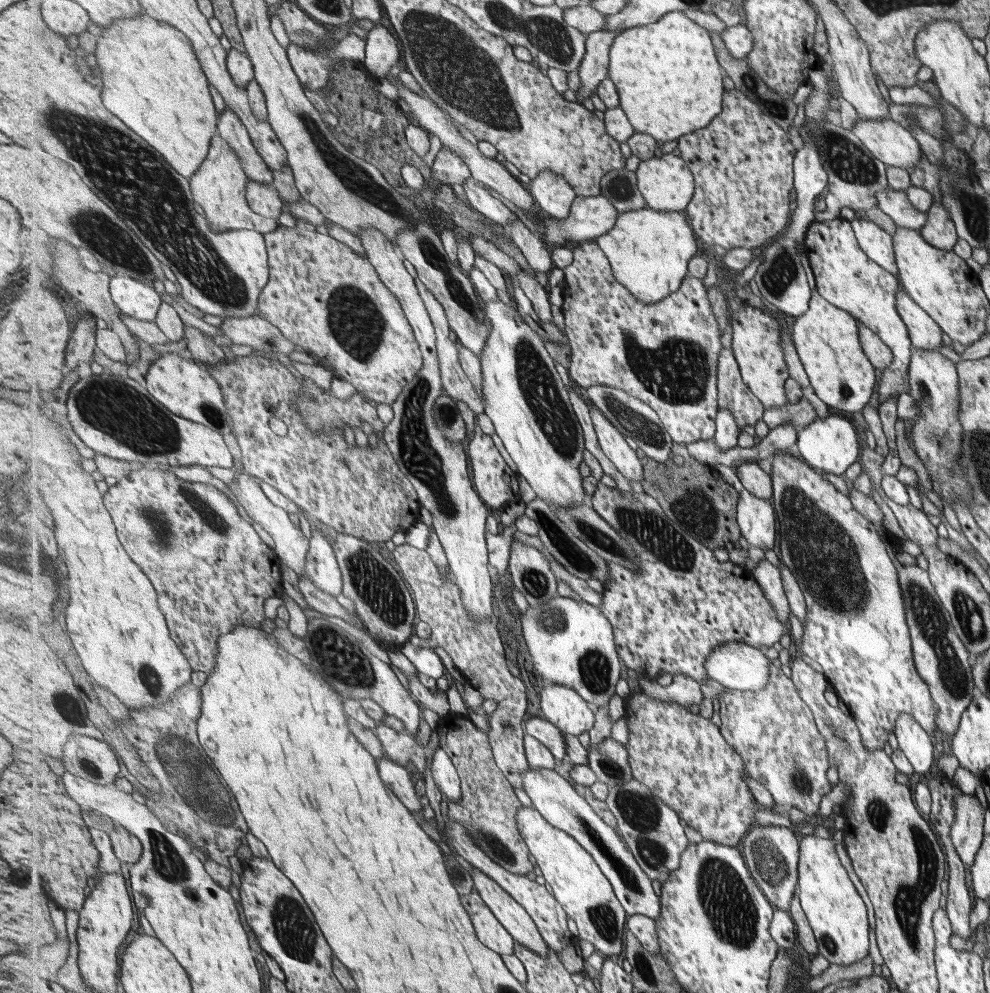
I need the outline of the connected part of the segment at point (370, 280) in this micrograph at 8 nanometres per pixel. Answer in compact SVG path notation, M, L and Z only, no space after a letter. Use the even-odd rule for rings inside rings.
M281 224L265 238L272 272L268 286L261 293L257 315L271 321L287 340L319 358L318 365L349 382L359 394L376 403L392 405L424 367L424 360L401 301L381 280L371 261L330 234L303 228Z

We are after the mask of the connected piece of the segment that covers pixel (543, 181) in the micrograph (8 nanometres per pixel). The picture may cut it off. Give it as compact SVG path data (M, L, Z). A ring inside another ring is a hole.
M542 170L529 186L536 203L549 215L557 218L572 215L572 206L578 194L564 176L552 170Z

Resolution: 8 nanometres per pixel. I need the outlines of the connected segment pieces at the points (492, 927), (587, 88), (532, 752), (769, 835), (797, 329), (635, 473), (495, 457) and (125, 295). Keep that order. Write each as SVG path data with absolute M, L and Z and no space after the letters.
M475 888L471 894L462 894L461 900L476 926L479 940L501 955L515 955L516 940L489 908L480 892Z
M619 30L597 31L587 36L587 52L578 70L581 82L576 96L578 103L595 94L600 82L610 76L611 47L621 33Z
M534 691L532 692L533 693L530 694L532 706L537 706L539 708L539 712L529 712L529 710L533 709L527 708L527 714L525 714L525 720L523 720L523 730L525 730L525 740L523 740L523 742L525 742L525 756L527 756L527 762L529 762L530 769L555 769L557 764L556 756L538 738L535 738L534 736L526 733L525 724L528 719L532 719L533 717L539 717L541 719L545 718L540 708L540 695L538 696Z
M755 825L746 836L743 853L753 879L760 885L765 896L772 900L776 908L789 912L800 884L798 868L801 851L799 838L795 836L795 827Z
M817 288L812 291L810 309L794 319L792 338L815 394L836 412L861 413L871 402L875 382L874 366L858 336L861 322L852 313L831 304Z
M591 402L590 407L604 454L629 480L641 482L645 478L645 472L643 472L643 464L641 464L637 452L627 444L625 436L617 430L617 427L601 412L597 405Z
M477 427L476 433L468 443L467 452L476 491L490 508L504 508L509 502L520 500L520 474L509 468L509 464L501 456L491 435L485 434L481 428Z
M116 274L110 280L110 291L117 308L127 317L145 322L157 321L164 302L152 285Z

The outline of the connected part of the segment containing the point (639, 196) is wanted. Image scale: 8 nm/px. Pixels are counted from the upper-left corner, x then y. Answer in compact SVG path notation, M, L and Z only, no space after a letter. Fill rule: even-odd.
M621 169L609 172L602 181L602 194L608 196L621 213L641 210L647 204L636 171Z

